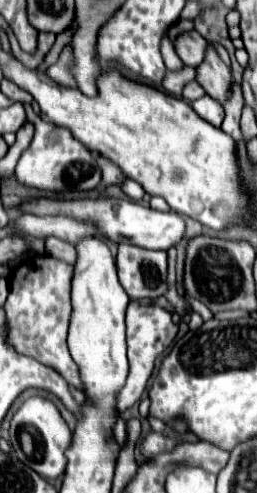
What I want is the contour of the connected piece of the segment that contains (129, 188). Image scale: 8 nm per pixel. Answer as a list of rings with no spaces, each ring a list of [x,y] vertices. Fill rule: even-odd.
[[[123,180],[123,184],[121,184],[121,190],[129,196],[129,198],[133,198],[133,200],[141,200],[143,198],[143,188],[135,182],[135,180]]]

